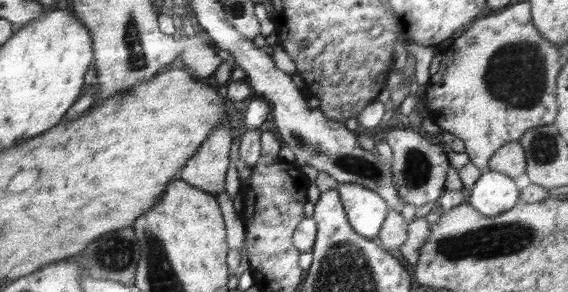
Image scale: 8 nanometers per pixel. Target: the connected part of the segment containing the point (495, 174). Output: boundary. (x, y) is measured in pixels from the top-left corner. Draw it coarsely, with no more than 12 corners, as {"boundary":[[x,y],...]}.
{"boundary":[[488,168],[467,202],[495,217],[513,208],[521,193],[509,174]]}

